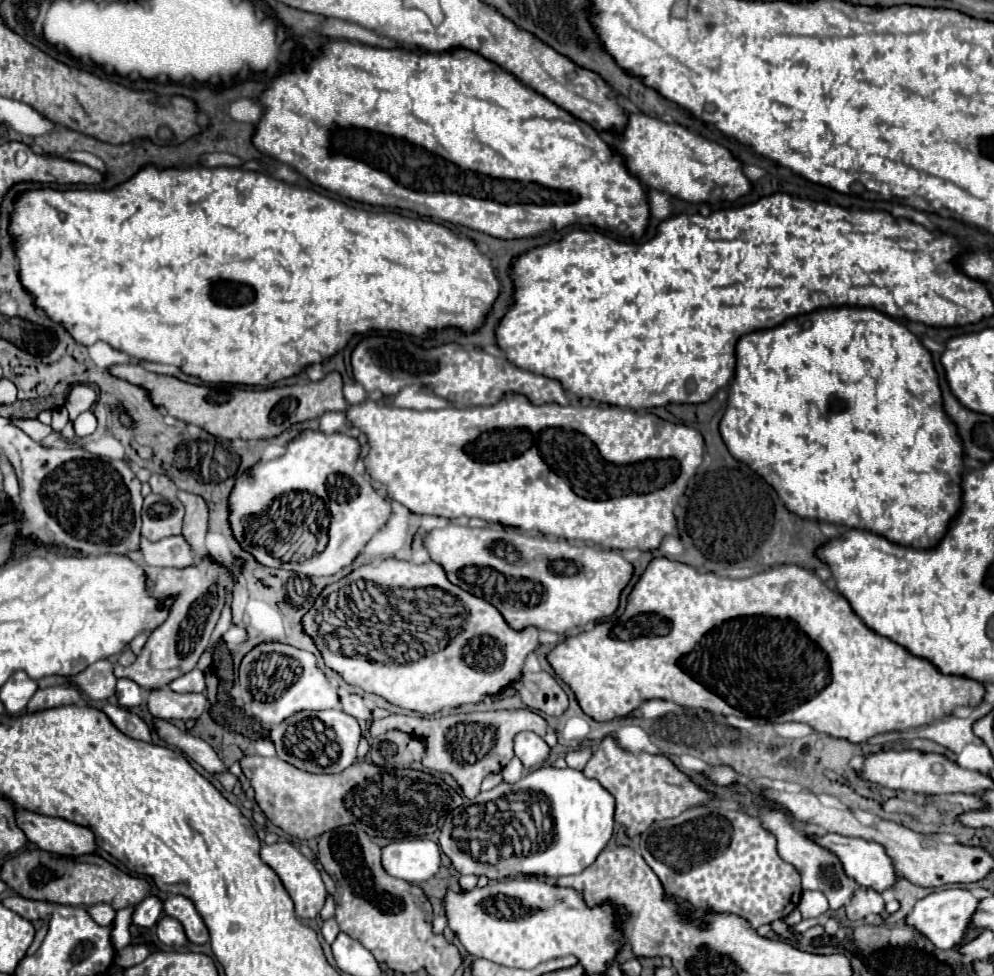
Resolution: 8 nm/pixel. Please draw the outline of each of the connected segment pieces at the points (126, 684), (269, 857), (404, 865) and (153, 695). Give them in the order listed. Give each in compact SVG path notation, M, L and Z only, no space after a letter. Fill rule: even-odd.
M119 679L117 681L117 701L123 707L137 707L143 703L141 687L131 679Z
M273 843L273 845L261 845L261 851L259 851L261 859L265 865L269 865L281 879L283 887L287 889L289 897L293 899L295 903L295 913L297 917L301 919L313 919L319 915L323 903L325 903L325 897L327 897L327 889L321 881L321 875L319 871L315 869L315 865L305 857L301 855L301 851L297 847L293 847L291 843Z
M429 839L393 841L383 847L383 867L397 879L421 885L439 873L441 849Z
M169 687L147 693L149 713L161 719L167 719L167 721L199 719L201 713L205 711L205 705L207 705L207 699L201 693L199 695L179 695L171 691Z

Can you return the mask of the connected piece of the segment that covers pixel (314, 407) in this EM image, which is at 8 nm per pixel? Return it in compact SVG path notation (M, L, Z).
M111 365L107 369L113 377L125 379L133 385L147 389L151 403L155 407L165 407L167 413L187 425L197 425L215 437L225 439L269 439L283 433L289 425L301 423L307 419L317 419L327 411L345 411L347 401L341 393L343 381L339 373L327 373L319 381L309 381L305 385L287 385L275 389L237 389L231 385L221 387L205 387L205 385L191 385L183 383L169 375L149 373L141 365Z

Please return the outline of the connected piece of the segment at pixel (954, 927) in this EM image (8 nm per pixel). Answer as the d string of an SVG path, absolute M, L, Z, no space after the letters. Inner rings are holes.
M945 889L931 893L915 903L911 913L905 917L905 923L913 927L919 935L929 939L937 949L955 949L959 943L963 943L963 935L969 927L971 915L977 909L977 897L967 889Z

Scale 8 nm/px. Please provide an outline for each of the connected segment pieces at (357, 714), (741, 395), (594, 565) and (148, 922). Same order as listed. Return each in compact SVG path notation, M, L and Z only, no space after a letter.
M357 695L343 697L341 703L343 703L343 711L345 711L347 715L351 715L351 717L355 717L355 719L365 719L365 721L371 719L371 711L365 707L365 703L363 703L361 697L357 697Z
M829 307L815 309L811 313L791 317L773 329L755 331L743 335L735 347L735 373L729 383L727 409L719 423L719 433L727 449L737 461L743 461L755 473L759 473L781 497L791 513L805 519L827 521L843 525L849 529L865 529L877 533L893 543L927 549L941 541L951 519L961 509L961 471L963 471L963 445L955 431L953 421L945 415L941 403L941 389L937 383L937 373L933 369L931 353L921 345L921 341L903 325L885 317L875 309L861 307Z
M449 523L443 529L431 529L423 539L429 557L443 567L447 579L475 597L483 597L495 605L511 629L537 627L553 633L565 633L573 627L583 627L589 621L599 621L617 611L619 595L629 583L633 567L615 551L603 551L593 547L579 547L567 541L537 539L521 535L515 529L473 529Z
M145 897L131 915L131 923L137 927L153 927L157 923L157 919L161 917L161 901L157 897Z

